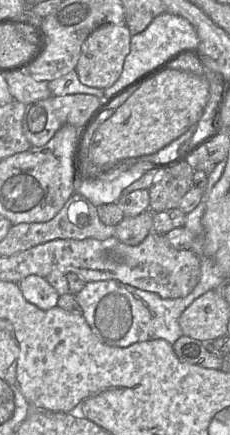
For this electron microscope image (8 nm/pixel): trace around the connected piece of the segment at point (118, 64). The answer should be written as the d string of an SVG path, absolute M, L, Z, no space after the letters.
M107 23L96 28L82 45L75 68L80 82L88 87L106 89L120 77L126 56L130 52L132 34L125 23Z

